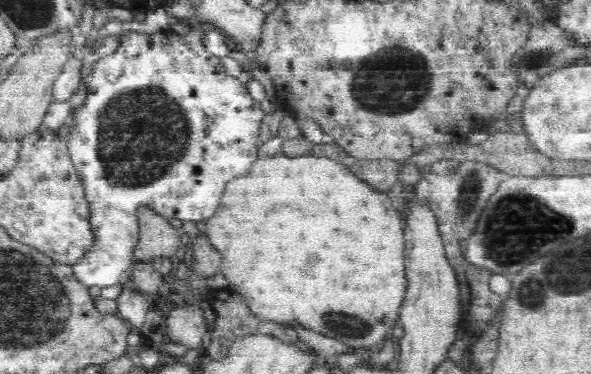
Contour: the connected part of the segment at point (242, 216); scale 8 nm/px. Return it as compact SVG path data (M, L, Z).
M313 152L294 157L284 154L274 155L272 158L256 159L244 176L235 178L227 184L220 206L207 219L205 230L208 232L210 242L216 248L228 250L230 246L230 258L220 265L220 271L227 278L231 288L245 296L248 306L256 316L285 325L298 324L292 322L294 318L298 318L304 327L308 328L310 324L310 329L337 340L346 348L351 347L356 351L370 349L391 335L394 323L399 319L399 310L404 304L409 283L407 273L404 272L405 236L402 236L405 228L404 215L398 203L390 199L386 193L376 190L374 186L350 172L340 161L327 156L316 156Z

